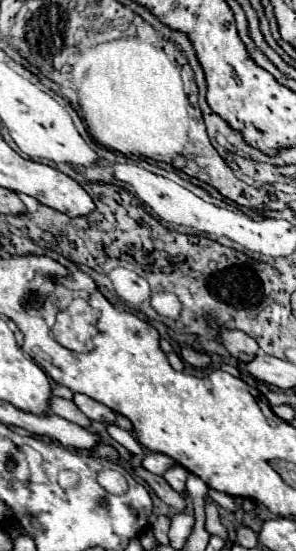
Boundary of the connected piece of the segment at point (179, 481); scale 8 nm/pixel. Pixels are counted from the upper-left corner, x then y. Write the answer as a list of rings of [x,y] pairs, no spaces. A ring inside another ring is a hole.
[[[181,465],[171,467],[163,477],[165,477],[165,481],[167,481],[177,493],[185,493],[185,491],[187,491],[187,489],[185,489],[185,481],[187,481],[187,477],[189,477],[189,471],[183,469]]]

